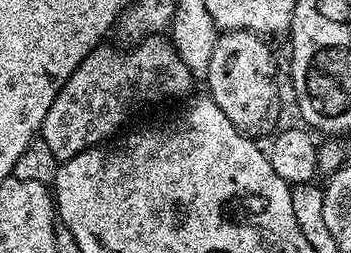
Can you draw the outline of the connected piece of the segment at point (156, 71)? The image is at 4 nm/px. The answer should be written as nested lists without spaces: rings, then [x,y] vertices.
[[[146,35],[137,42],[135,49],[121,53],[107,43],[99,44],[72,71],[68,83],[56,95],[52,107],[48,107],[48,115],[44,115],[44,123],[40,130],[40,138],[48,143],[49,150],[61,163],[80,155],[85,149],[95,148],[109,142],[110,137],[130,117],[130,112],[137,105],[150,105],[153,101],[166,101],[169,97],[182,97],[196,82],[196,77],[185,65],[181,55],[174,49],[174,43],[166,35]]]

